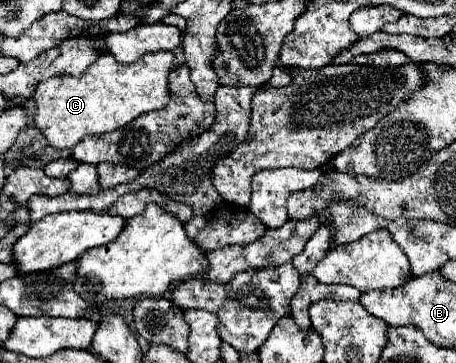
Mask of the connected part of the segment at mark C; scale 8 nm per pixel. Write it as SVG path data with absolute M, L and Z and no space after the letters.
M154 52L132 64L120 64L114 56L102 54L80 76L58 76L40 82L32 96L36 106L34 128L42 132L52 148L66 150L86 136L114 132L144 112L164 108L170 98L168 74L172 58L172 52Z

